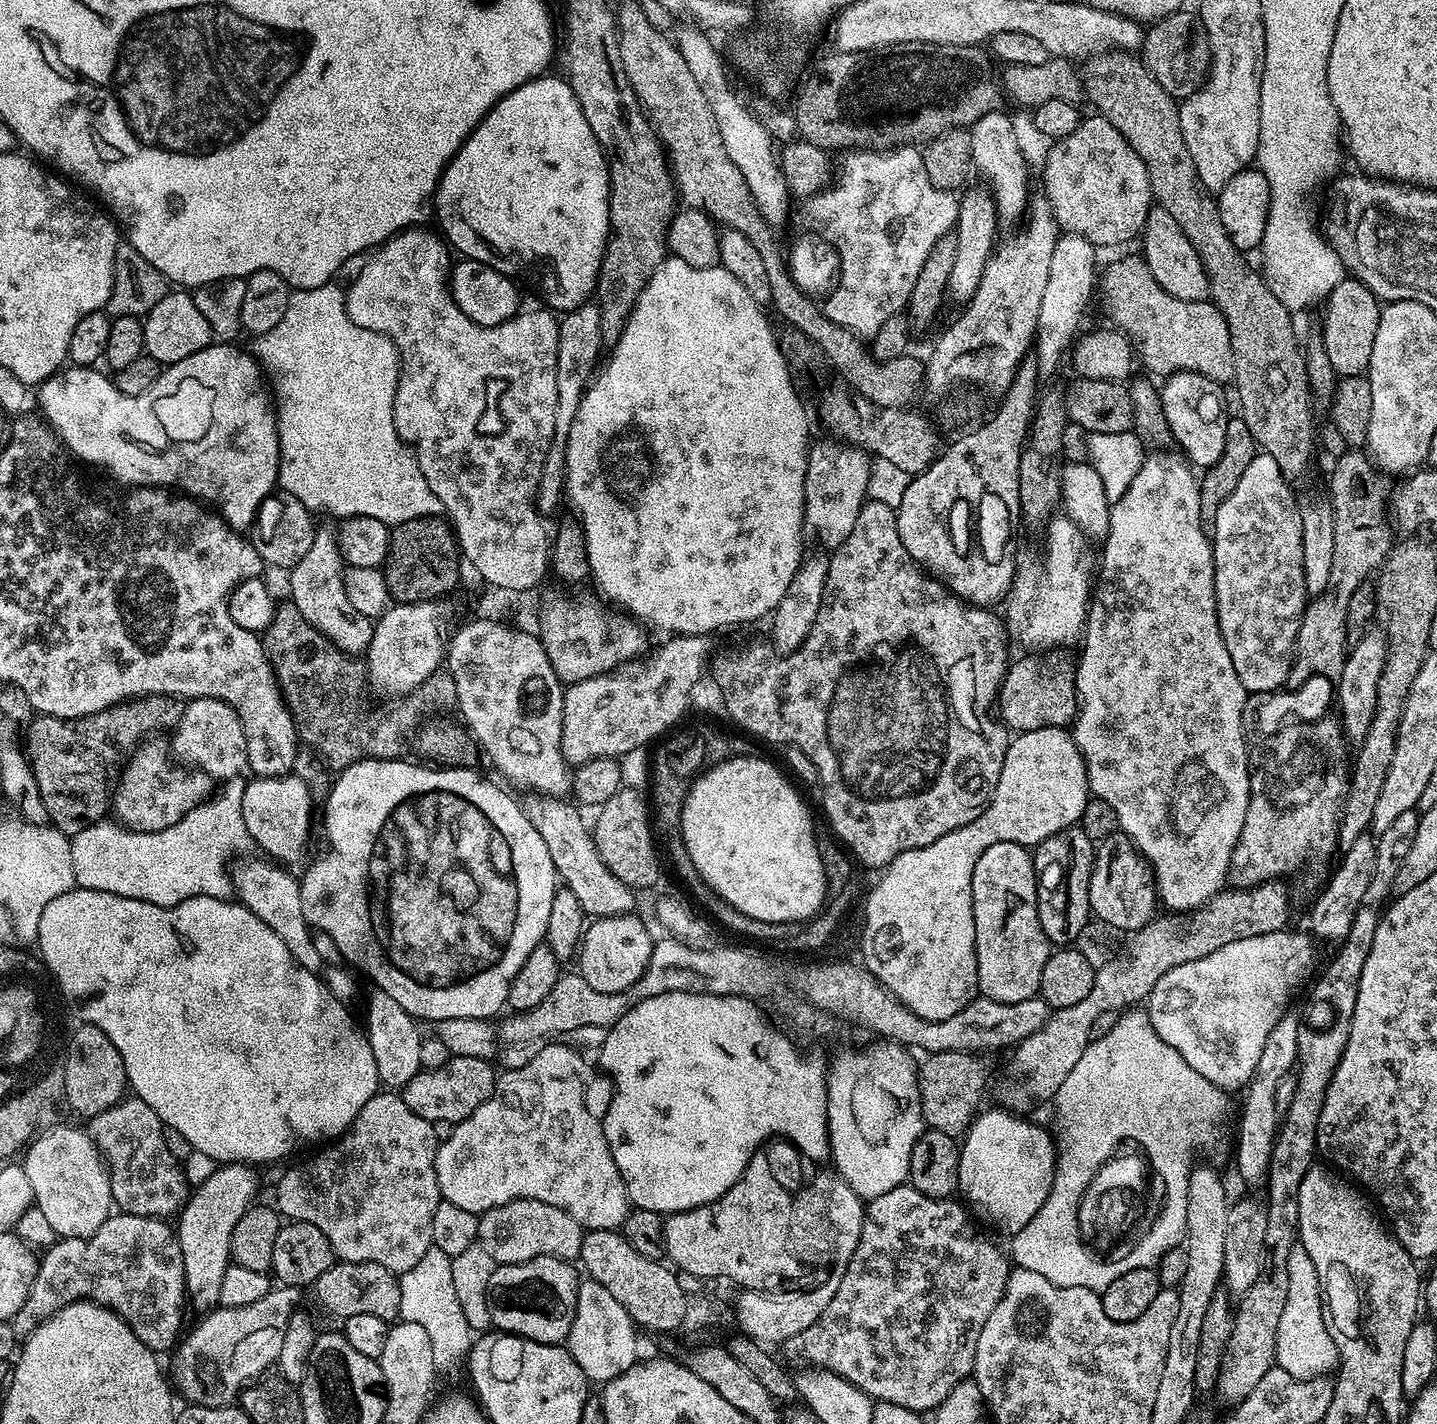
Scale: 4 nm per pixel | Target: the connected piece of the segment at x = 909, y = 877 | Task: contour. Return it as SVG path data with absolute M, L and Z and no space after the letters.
M1043 728L1042 730L1019 733L1008 745L1002 774L998 774L998 782L992 792L992 799L988 801L988 807L980 813L980 816L974 818L974 822L970 822L950 834L942 834L942 838L938 838L938 842L930 842L930 846L922 846L918 850L906 850L902 854L898 854L898 858L891 860L887 868L879 873L880 881L873 886L872 893L869 894L868 901L864 904L864 933L860 936L860 952L864 955L864 960L862 959L863 967L877 977L881 984L890 986L890 991L906 1007L914 1010L914 1014L918 1014L918 1018L926 1018L930 1022L942 1022L946 1018L954 1018L954 1014L958 1014L958 1010L962 1010L967 1006L978 992L976 935L974 934L974 914L972 913L972 871L978 862L978 858L982 858L982 854L986 849L997 844L999 840L1015 840L1028 846L1035 846L1046 838L1058 834L1063 828L1073 827L1081 819L1089 799L1086 766L1071 731L1062 728Z

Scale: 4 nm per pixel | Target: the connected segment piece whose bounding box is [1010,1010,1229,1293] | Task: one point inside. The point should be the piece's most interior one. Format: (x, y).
(1128, 1085)

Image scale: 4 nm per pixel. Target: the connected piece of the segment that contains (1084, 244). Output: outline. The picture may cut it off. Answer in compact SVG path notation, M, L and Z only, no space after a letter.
M1061 234L1056 237L1056 245L1054 250L1050 254L1050 275L1048 281L1046 281L1046 291L1042 294L1042 306L1038 309L1038 326L1036 327L1036 338L1034 341L1034 355L1036 358L1036 365L1038 366L1038 377L1046 378L1046 376L1052 376L1056 372L1056 367L1060 364L1060 358L1065 357L1066 351L1073 345L1074 339L1077 337L1078 331L1076 330L1080 326L1080 319L1084 316L1084 307L1088 304L1088 299L1091 298L1092 292L1094 296L1094 289L1098 284L1098 268L1096 272L1096 252L1098 253L1097 245L1091 244L1086 238L1081 236L1073 236L1071 234Z

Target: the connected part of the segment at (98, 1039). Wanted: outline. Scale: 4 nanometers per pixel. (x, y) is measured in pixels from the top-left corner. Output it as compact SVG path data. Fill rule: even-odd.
M81 1023L68 1036L69 1060L66 1061L66 1104L83 1118L91 1118L120 1103L129 1091L126 1066L118 1046L92 1024Z

